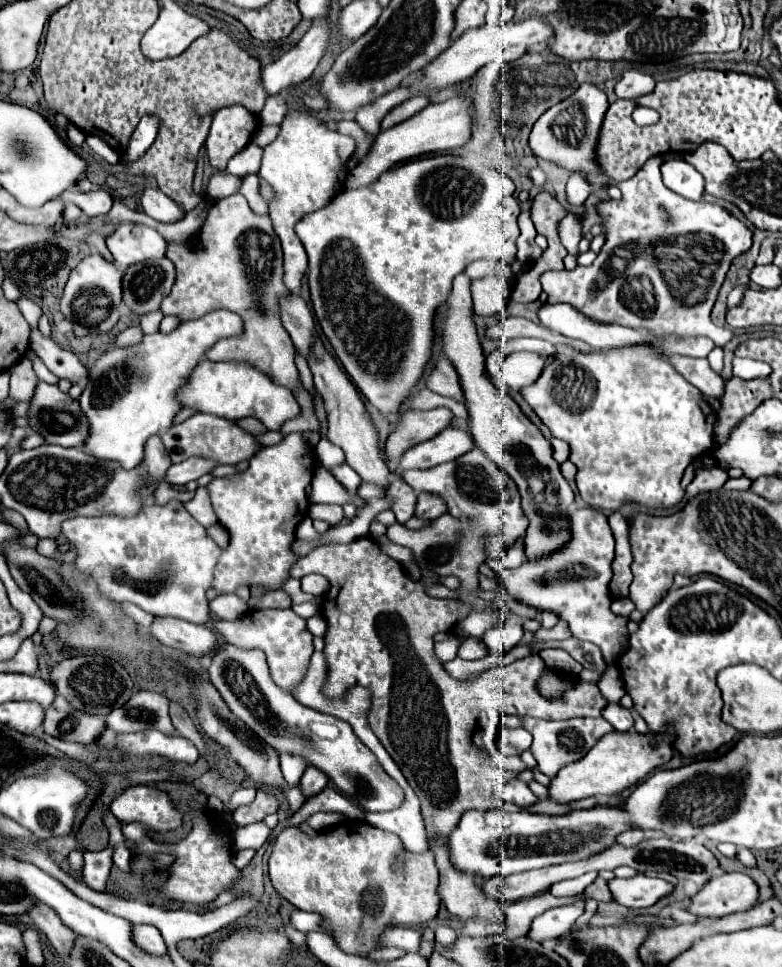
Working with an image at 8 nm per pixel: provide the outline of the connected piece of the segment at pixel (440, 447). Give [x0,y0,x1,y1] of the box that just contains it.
[400,427,472,471]

